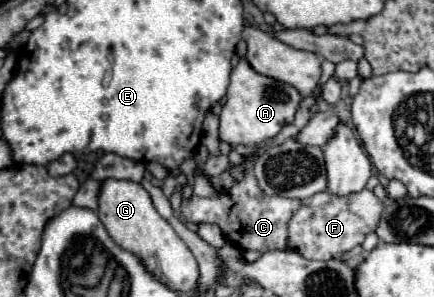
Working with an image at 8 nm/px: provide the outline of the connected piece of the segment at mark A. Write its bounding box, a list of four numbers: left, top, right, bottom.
[219,59,301,145]

